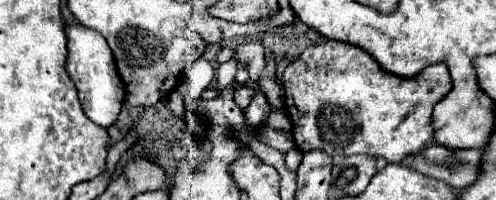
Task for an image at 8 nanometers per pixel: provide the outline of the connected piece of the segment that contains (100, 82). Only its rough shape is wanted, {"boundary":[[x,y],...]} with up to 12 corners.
{"boundary":[[67,25],[67,73],[85,115],[111,127],[125,101],[107,41]]}

